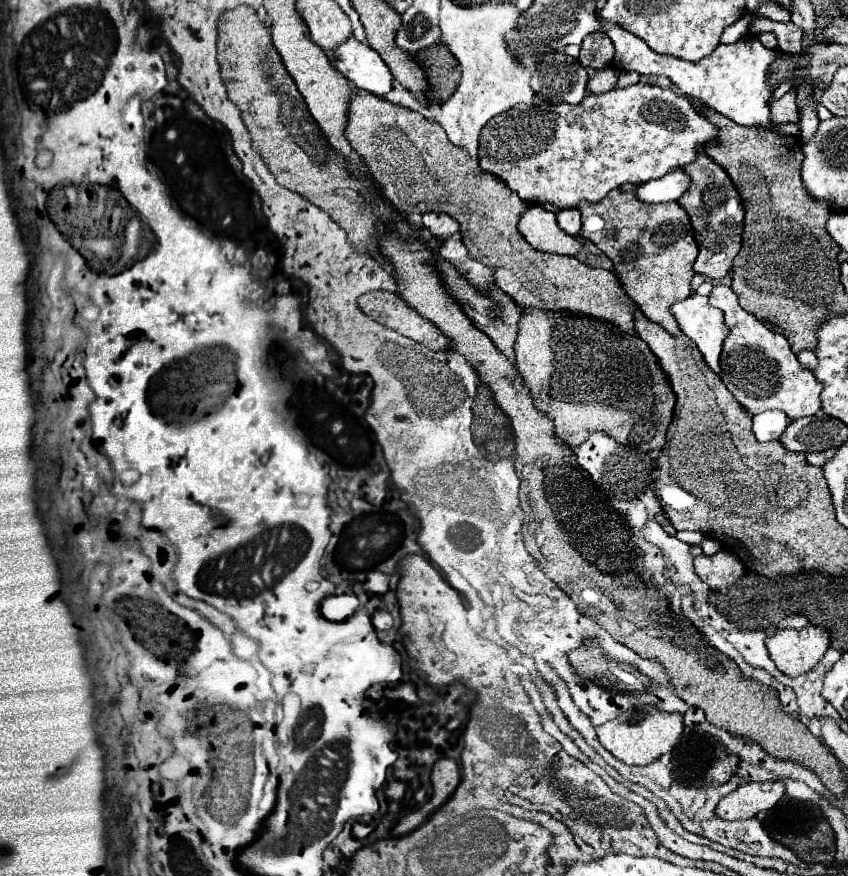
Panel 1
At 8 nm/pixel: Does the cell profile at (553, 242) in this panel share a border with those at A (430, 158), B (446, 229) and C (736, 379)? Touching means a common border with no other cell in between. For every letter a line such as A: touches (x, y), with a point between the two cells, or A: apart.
A: touches (531, 244)
B: apart
C: apart

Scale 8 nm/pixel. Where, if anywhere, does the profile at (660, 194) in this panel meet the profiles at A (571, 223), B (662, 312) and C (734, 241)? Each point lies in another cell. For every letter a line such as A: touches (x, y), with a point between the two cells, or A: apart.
A: apart
B: touches (646, 202)
C: touches (689, 184)

